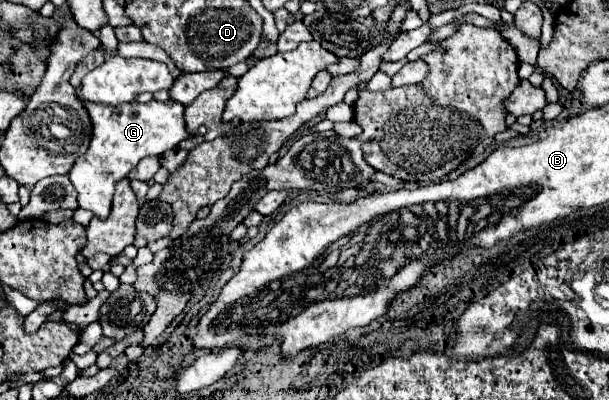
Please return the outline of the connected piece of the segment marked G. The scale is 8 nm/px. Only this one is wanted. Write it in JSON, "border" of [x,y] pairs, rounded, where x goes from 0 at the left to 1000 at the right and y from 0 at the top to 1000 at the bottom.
{"border":[[[246,250],[240,260],[207,255],[204,265],[138,255],[138,265],[151,295],[154,335],[148,350],[148,370],[125,400],[112,440],[128,480],[128,515],[161,545],[177,545],[187,460],[207,445],[233,395],[266,390],[273,375],[289,370],[302,345],[309,345],[302,310],[302,265],[289,250]]]}

